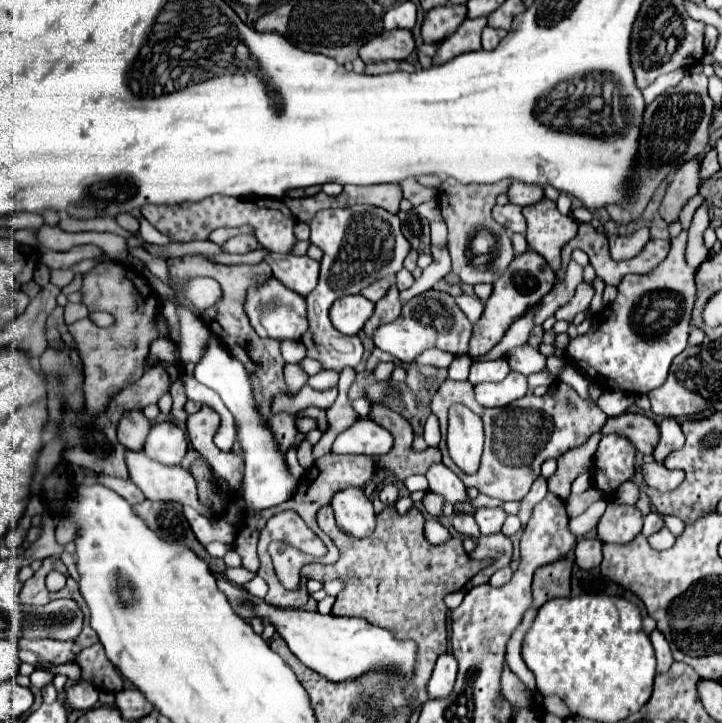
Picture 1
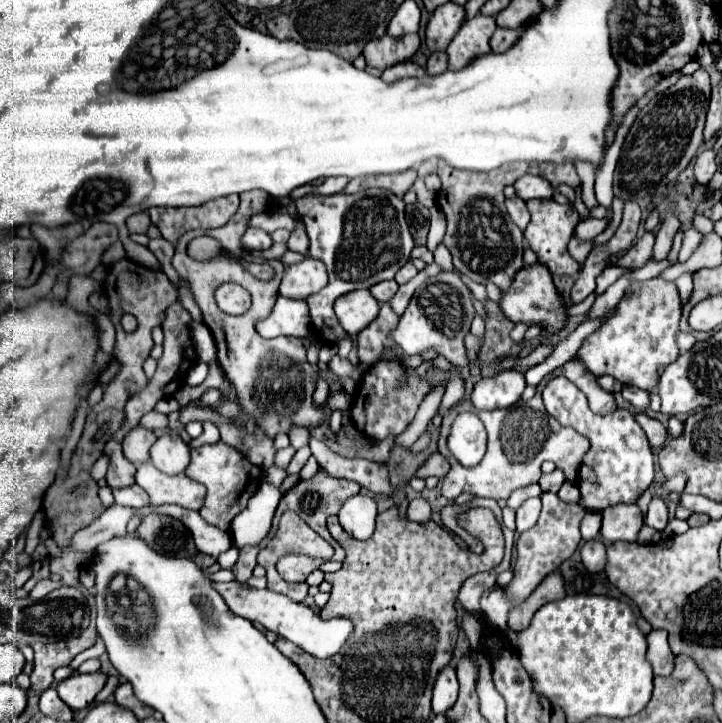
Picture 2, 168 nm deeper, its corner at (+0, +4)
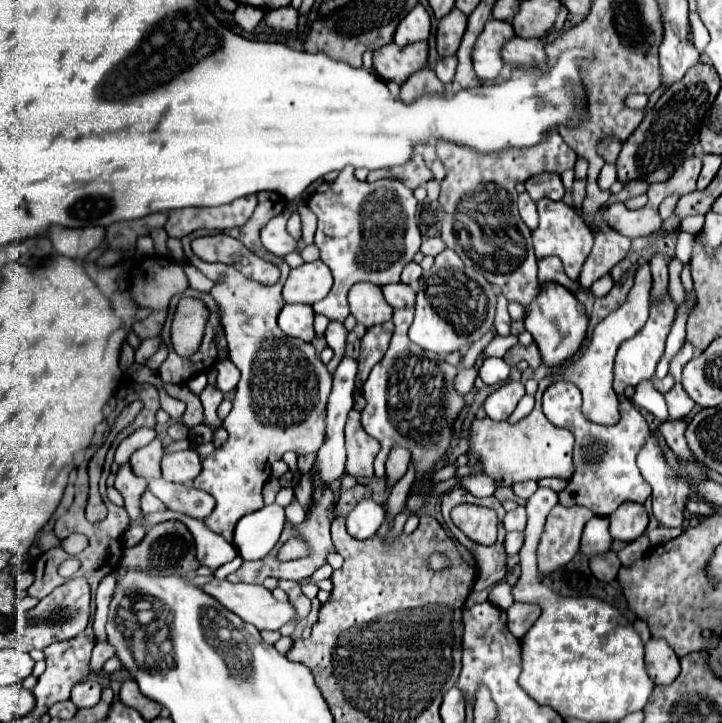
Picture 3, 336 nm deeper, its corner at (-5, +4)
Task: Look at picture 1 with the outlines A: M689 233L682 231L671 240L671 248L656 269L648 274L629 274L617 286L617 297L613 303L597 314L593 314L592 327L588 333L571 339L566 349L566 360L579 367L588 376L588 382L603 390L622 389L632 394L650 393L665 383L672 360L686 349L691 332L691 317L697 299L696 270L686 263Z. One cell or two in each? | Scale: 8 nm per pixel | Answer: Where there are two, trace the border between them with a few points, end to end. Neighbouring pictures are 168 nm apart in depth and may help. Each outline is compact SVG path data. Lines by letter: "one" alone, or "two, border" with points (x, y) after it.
A: one

